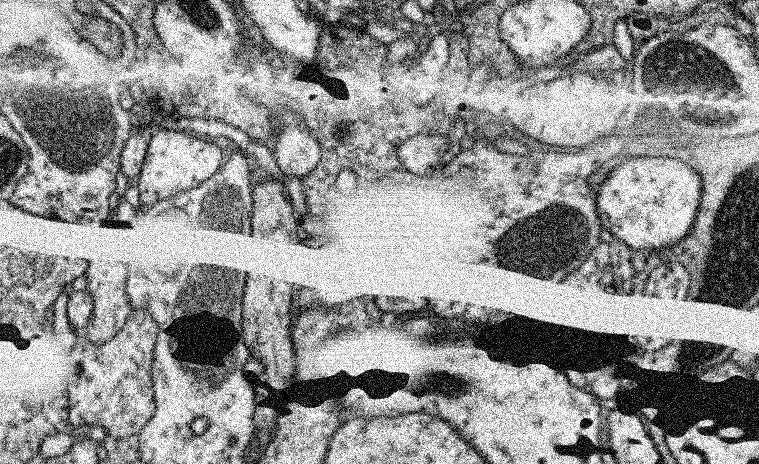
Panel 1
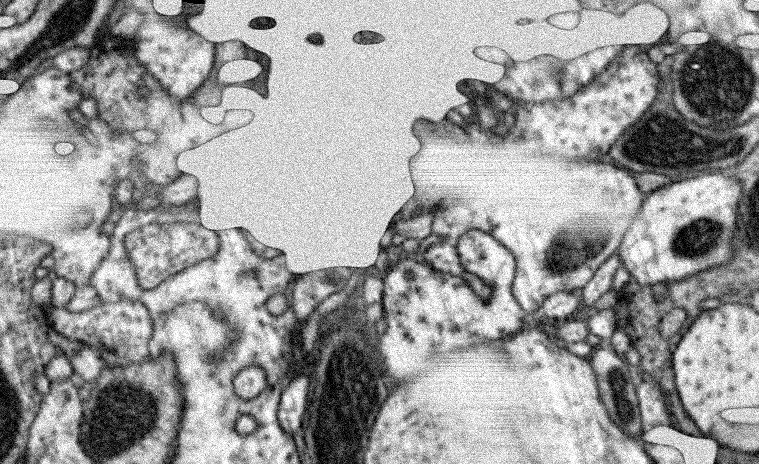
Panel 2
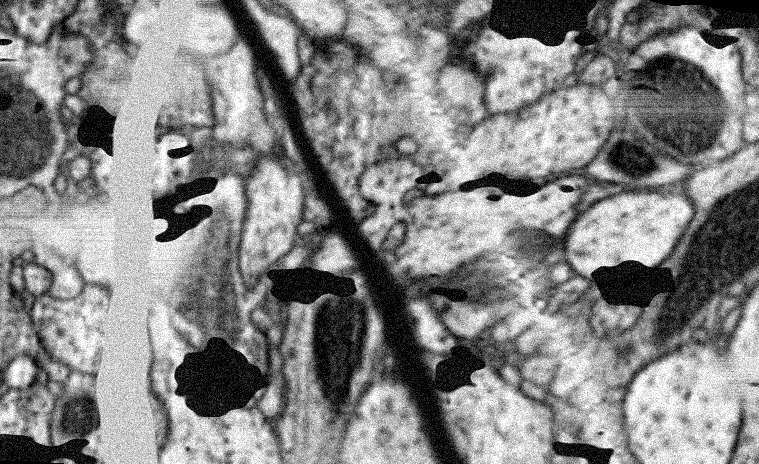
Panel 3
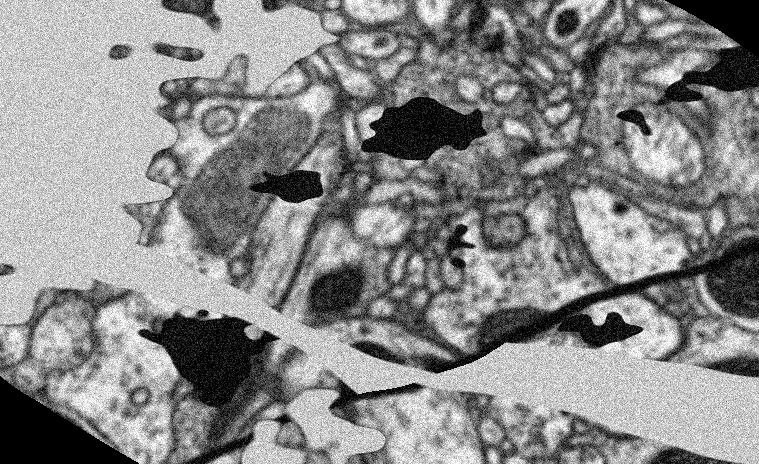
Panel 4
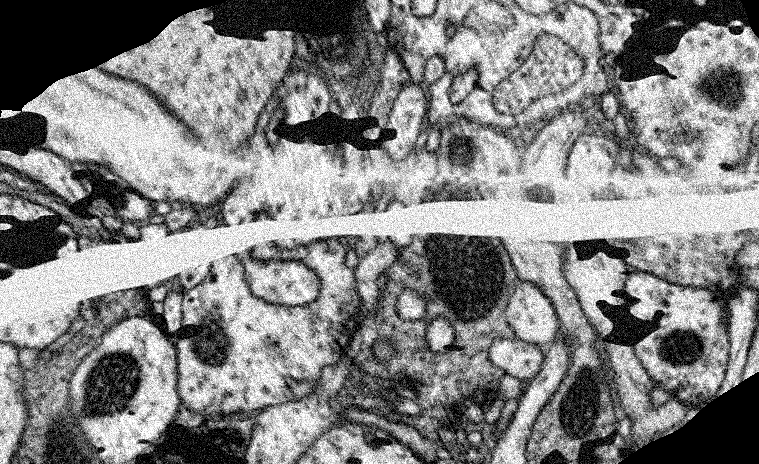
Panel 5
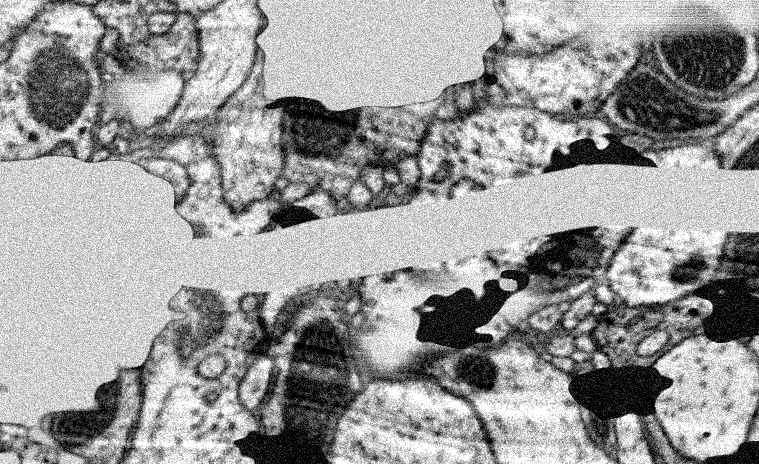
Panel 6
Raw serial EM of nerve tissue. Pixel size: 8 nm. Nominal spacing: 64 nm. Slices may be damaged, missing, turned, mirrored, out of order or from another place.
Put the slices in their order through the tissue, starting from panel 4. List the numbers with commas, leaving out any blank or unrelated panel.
4, 1, 3, 6, 2, 5

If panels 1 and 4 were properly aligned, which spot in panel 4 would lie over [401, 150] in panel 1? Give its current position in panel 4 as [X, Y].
[476, 158]

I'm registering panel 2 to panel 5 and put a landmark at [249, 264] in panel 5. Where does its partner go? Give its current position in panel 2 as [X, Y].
[508, 284]

